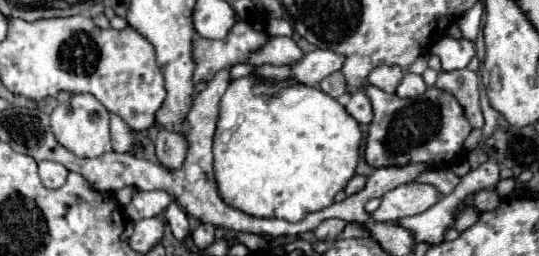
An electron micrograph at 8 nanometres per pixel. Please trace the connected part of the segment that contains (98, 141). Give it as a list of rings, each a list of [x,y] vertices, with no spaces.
[[[74,94],[68,102],[58,104],[50,114],[50,126],[58,142],[80,158],[98,158],[112,150],[110,130],[108,130],[108,110],[92,94]]]

